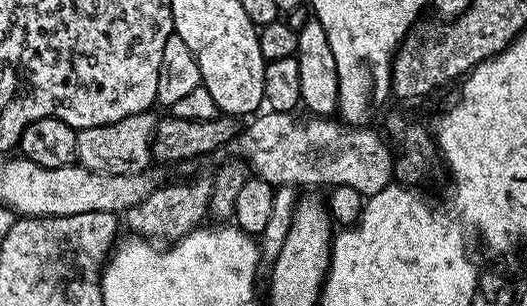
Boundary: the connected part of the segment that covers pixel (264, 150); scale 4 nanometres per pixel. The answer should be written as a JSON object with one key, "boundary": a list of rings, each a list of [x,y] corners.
{"boundary":[[[263,112],[255,116],[250,126],[243,128],[236,138],[237,156],[248,166],[255,177],[262,177],[272,186],[343,185],[360,191],[363,198],[372,196],[376,191],[384,191],[395,180],[395,154],[381,132],[373,133],[370,127],[351,127],[336,119],[311,116],[310,121],[297,121],[294,113]]]}

